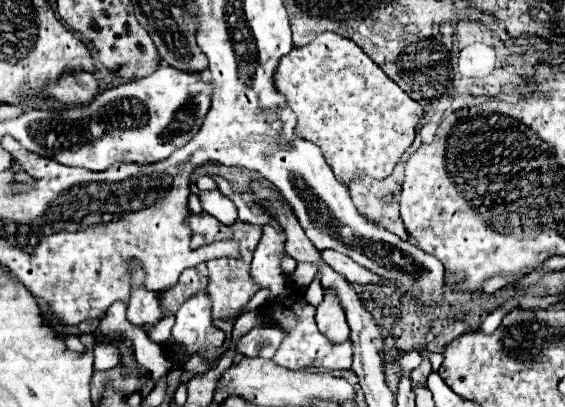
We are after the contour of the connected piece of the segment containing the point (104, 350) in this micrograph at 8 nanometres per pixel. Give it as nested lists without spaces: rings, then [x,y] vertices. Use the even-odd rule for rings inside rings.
[[[97,343],[93,353],[95,370],[109,370],[121,362],[121,354],[113,343]]]

